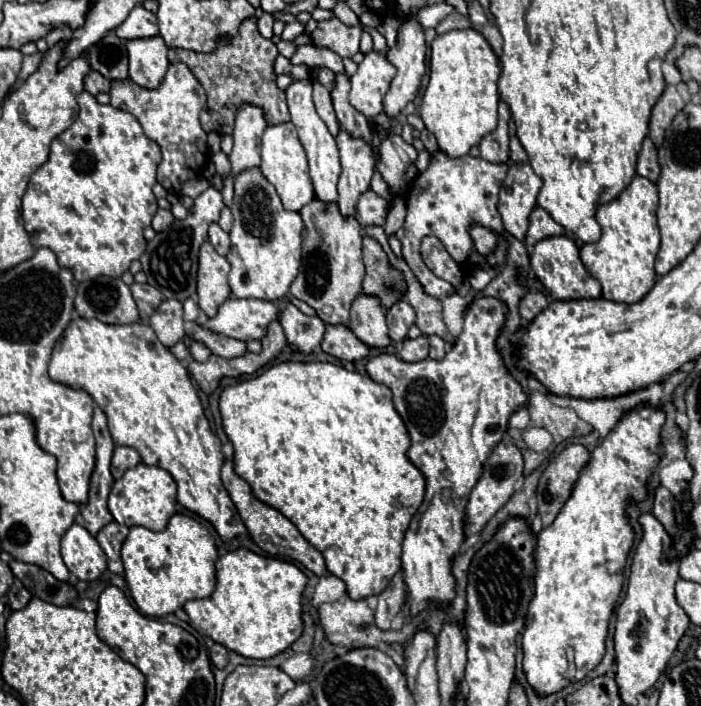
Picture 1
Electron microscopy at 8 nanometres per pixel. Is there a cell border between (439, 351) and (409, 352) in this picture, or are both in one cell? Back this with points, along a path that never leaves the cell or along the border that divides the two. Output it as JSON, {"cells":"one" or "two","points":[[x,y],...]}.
{"cells":"two","points":[[428,336],[428,340],[430,343],[430,351],[428,354],[428,358]]}

